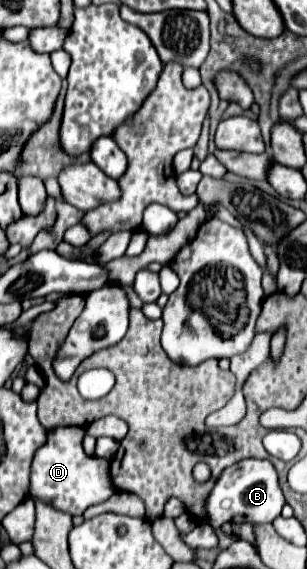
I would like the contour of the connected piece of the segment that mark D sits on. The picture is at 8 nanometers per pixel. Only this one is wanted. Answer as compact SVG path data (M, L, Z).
M76 426L48 430L46 444L38 450L32 462L30 492L36 498L50 502L54 508L68 512L72 516L82 514L88 506L104 502L114 494L114 484L110 480L110 462L104 458L88 456L82 448L82 438L86 430Z

